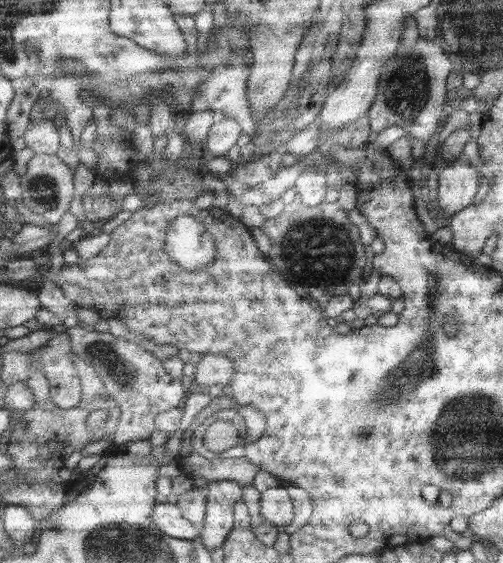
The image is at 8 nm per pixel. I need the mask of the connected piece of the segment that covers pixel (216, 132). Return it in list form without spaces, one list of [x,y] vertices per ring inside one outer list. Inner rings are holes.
[[[224,119],[220,123],[216,123],[210,129],[210,135],[206,139],[206,155],[210,157],[226,157],[226,153],[236,147],[240,135],[244,135],[242,127],[234,121],[234,119]]]

